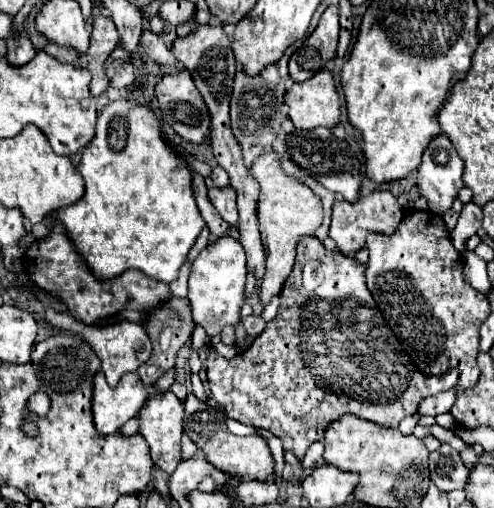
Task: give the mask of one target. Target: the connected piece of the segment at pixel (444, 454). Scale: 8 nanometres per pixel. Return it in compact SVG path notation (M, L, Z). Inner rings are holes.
M442 443L436 451L430 453L430 479L440 491L454 491L462 489L466 483L468 469L460 461L460 455Z

